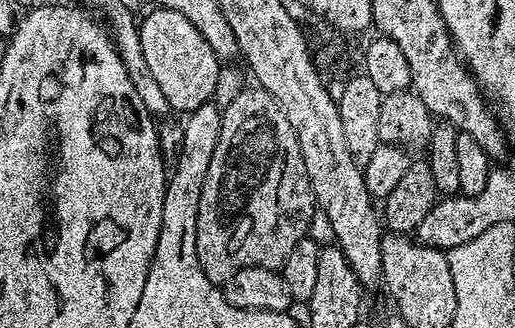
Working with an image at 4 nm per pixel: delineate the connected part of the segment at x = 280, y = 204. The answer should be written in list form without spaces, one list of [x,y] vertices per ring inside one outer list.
[[[245,87],[235,99],[221,111],[221,126],[219,127],[219,143],[215,143],[215,155],[211,155],[211,167],[207,167],[207,179],[203,179],[203,191],[199,195],[199,213],[197,215],[197,258],[201,264],[202,271],[211,279],[213,284],[224,286],[235,271],[243,271],[247,267],[263,267],[264,269],[280,270],[281,265],[291,255],[291,247],[299,243],[309,232],[309,224],[313,221],[313,209],[315,213],[315,202],[313,200],[313,188],[307,175],[307,167],[303,163],[303,155],[299,151],[299,139],[296,131],[291,127],[287,115],[283,115],[283,107],[267,90],[260,87]]]

